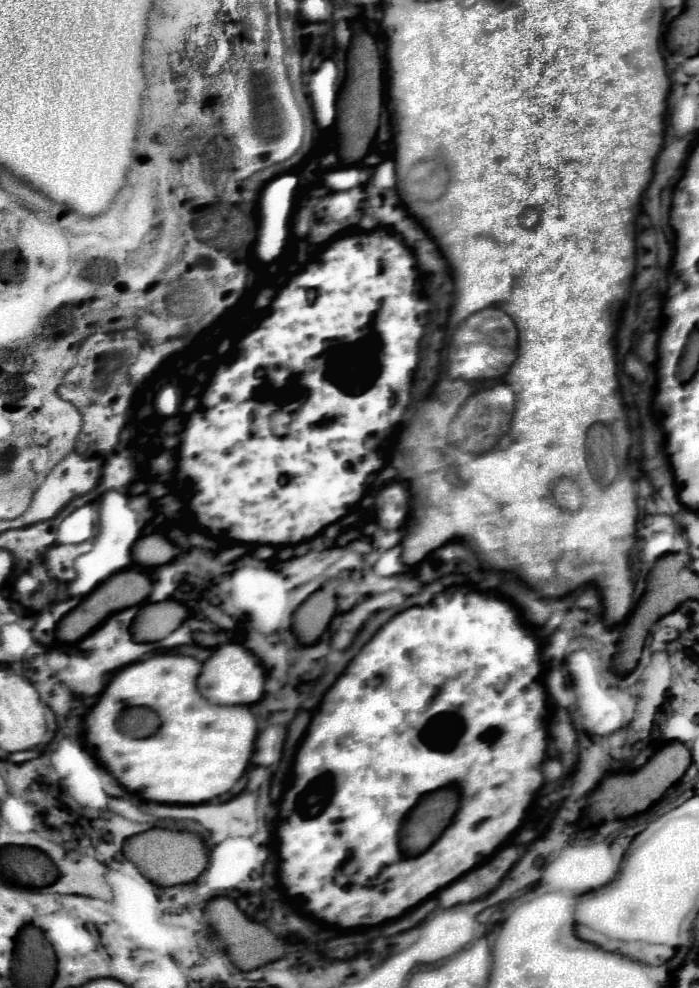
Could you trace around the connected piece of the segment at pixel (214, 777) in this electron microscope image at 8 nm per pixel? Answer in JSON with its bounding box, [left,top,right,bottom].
[83,655,257,805]

